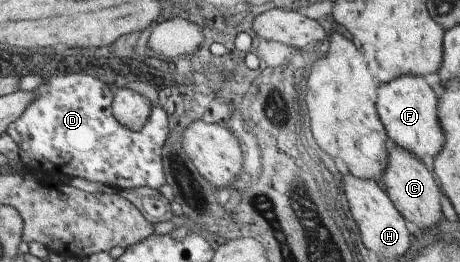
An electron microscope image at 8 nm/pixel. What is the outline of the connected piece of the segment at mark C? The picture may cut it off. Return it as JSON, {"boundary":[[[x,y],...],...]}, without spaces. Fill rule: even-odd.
{"boundary":[[[392,140],[387,141],[389,160],[382,183],[383,188],[404,219],[415,229],[432,229],[436,227],[444,214],[442,213],[442,195],[434,173],[428,171],[422,161],[411,153],[398,147]]]}

